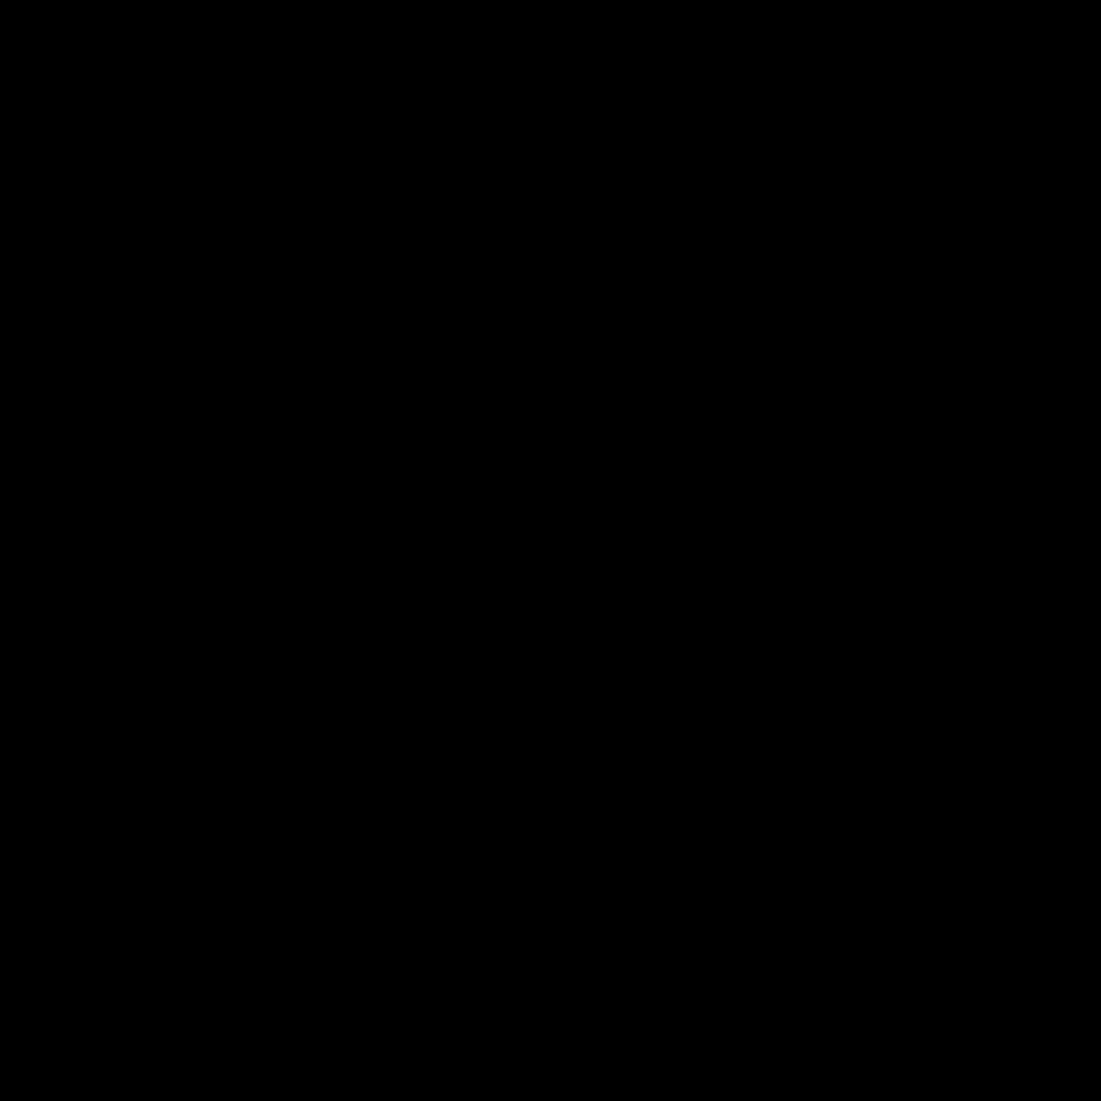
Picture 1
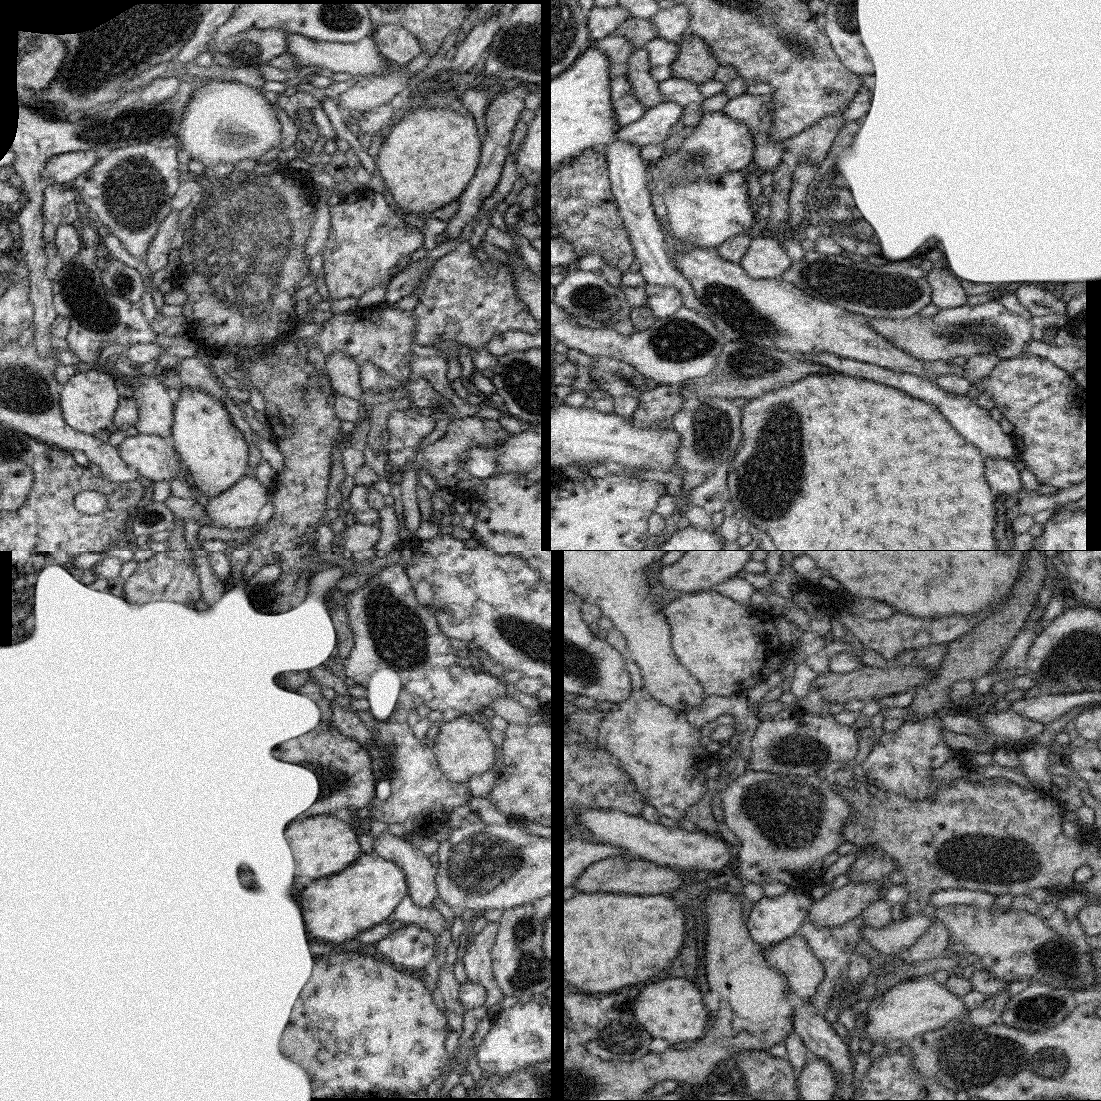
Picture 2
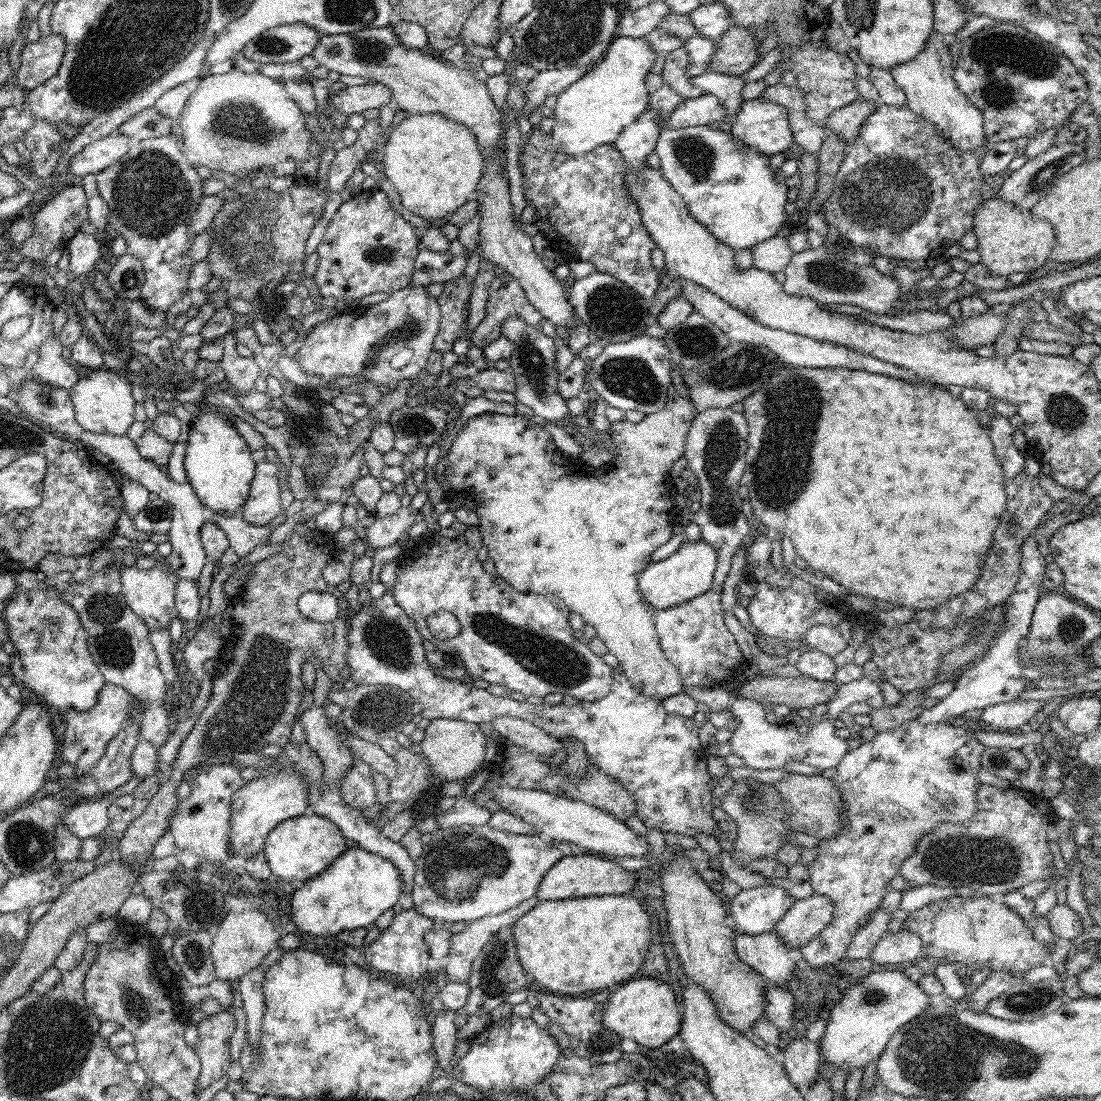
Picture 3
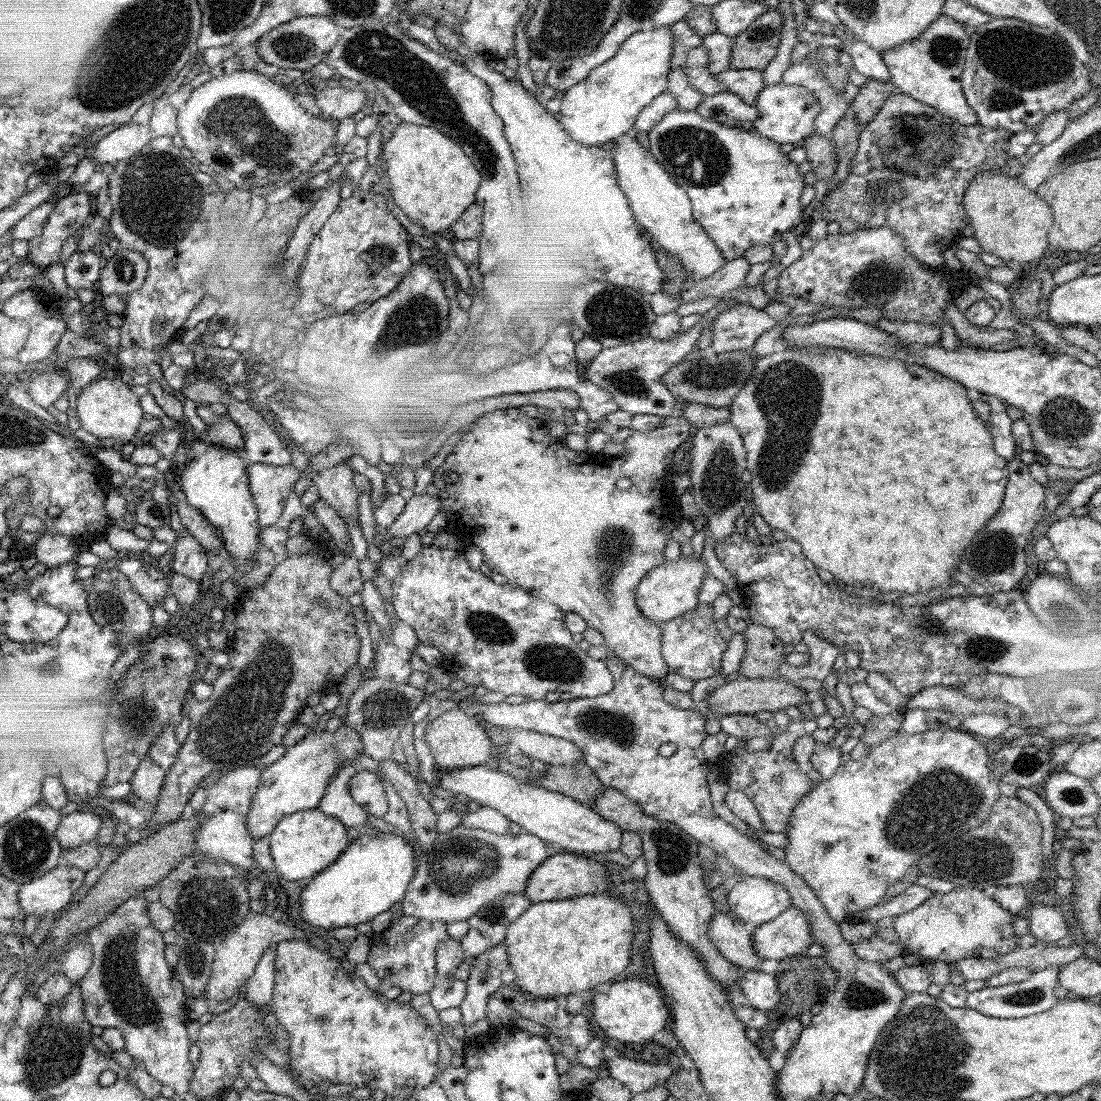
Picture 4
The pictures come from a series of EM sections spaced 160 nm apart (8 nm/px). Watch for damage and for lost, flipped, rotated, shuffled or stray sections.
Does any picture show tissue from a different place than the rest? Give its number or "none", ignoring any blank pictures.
none

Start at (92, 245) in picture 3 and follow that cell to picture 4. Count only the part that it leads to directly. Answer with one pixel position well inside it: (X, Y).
(82, 270)

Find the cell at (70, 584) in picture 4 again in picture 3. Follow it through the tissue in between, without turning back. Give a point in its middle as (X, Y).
(55, 662)

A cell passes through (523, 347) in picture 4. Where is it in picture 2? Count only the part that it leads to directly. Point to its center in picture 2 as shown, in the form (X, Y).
(526, 381)

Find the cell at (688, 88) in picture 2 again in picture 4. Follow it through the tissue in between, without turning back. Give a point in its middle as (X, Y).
(748, 84)

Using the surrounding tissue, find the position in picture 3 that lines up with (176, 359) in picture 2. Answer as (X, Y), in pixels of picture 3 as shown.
(186, 356)

